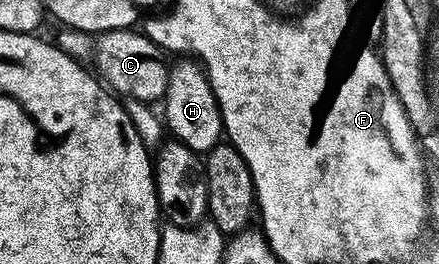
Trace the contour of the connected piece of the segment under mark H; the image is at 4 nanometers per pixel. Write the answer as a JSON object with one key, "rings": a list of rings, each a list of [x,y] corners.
{"rings":[[[181,60],[169,71],[169,87],[163,99],[163,121],[176,141],[200,156],[208,156],[226,137],[221,105],[209,83],[204,66],[193,60]]]}

